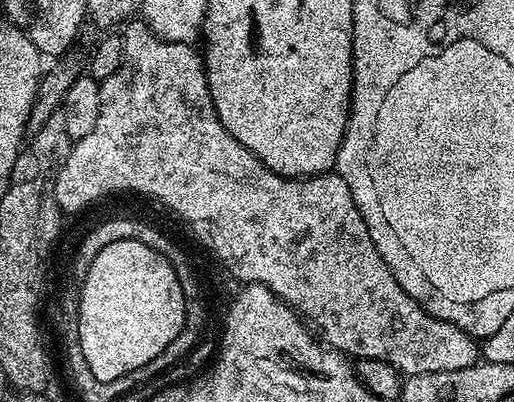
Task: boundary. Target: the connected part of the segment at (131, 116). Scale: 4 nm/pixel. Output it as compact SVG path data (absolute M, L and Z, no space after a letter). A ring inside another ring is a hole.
M142 19L129 20L123 26L122 36L124 39L122 63L118 71L114 71L114 75L100 82L102 111L98 115L98 123L94 123L94 131L90 131L90 135L86 135L69 148L66 163L54 177L56 202L60 204L65 214L76 213L99 197L107 198L117 186L133 186L135 189L147 190L157 197L163 197L168 204L176 206L180 212L187 214L188 218L204 221L201 227L205 230L209 229L215 246L219 248L219 253L227 258L228 265L232 266L235 273L240 274L247 284L267 285L270 291L274 291L274 295L278 295L300 314L301 318L318 334L319 340L329 349L334 349L352 359L361 357L382 359L404 375L426 375L434 371L462 371L481 360L482 349L477 338L470 336L462 327L438 319L433 313L425 311L424 307L396 282L390 267L384 262L382 255L378 255L378 247L374 247L374 239L370 239L370 231L366 231L366 223L350 195L350 187L346 187L346 179L342 179L335 171L320 173L317 177L301 178L283 177L270 171L270 167L266 167L253 153L246 151L246 147L242 147L242 143L238 143L238 139L234 139L234 135L230 135L226 127L222 127L222 119L218 119L218 111L210 95L208 77L204 73L204 59L201 50L195 44L163 41Z

